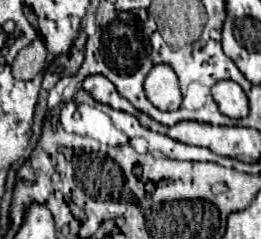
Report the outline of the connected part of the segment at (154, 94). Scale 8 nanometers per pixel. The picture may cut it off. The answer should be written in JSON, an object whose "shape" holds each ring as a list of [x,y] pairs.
{"shape":[[[157,64],[145,80],[145,92],[149,102],[165,112],[177,110],[181,106],[181,92],[179,92],[179,80],[171,66]]]}

